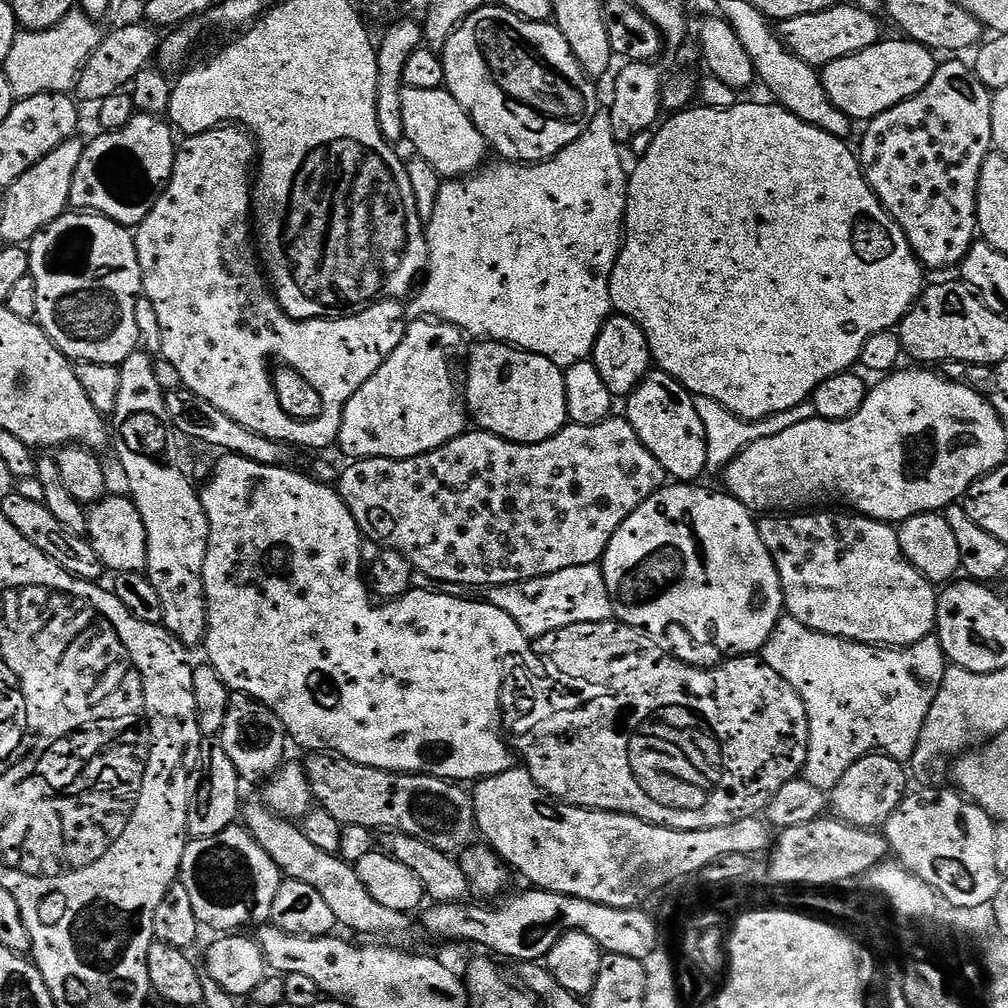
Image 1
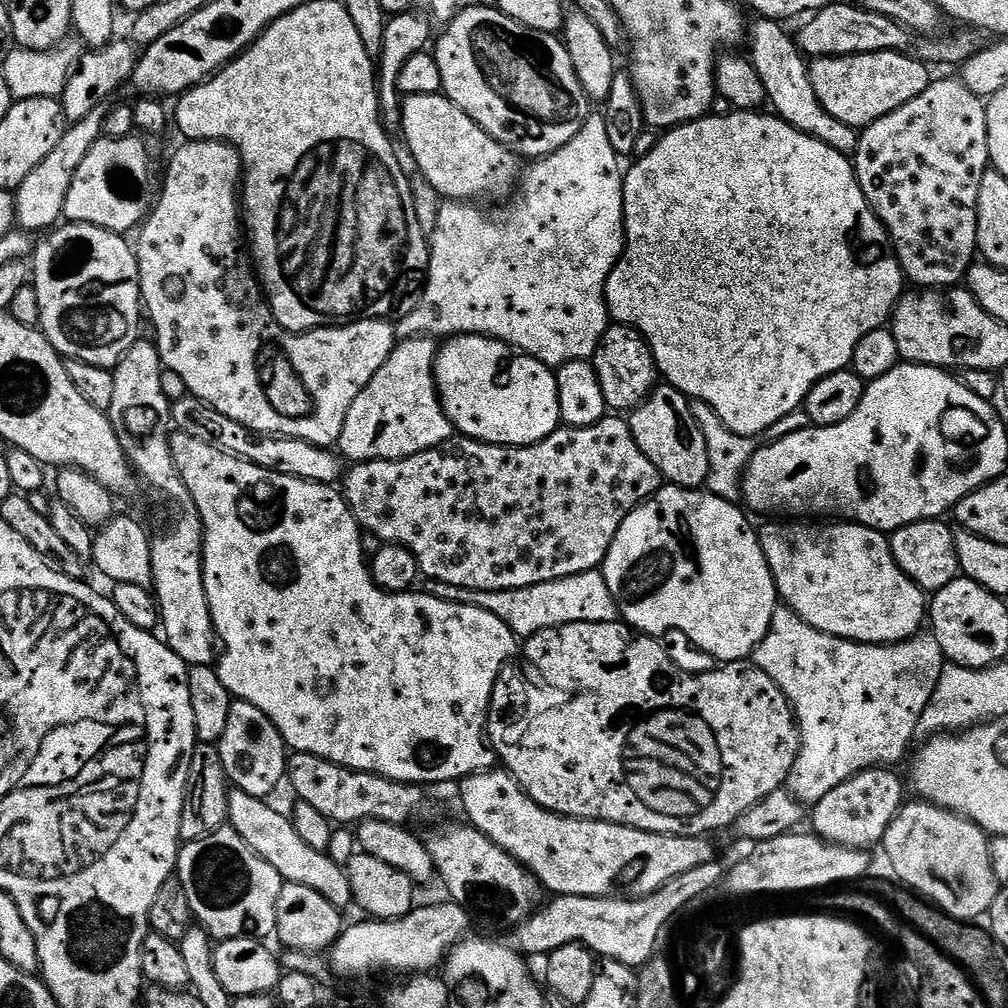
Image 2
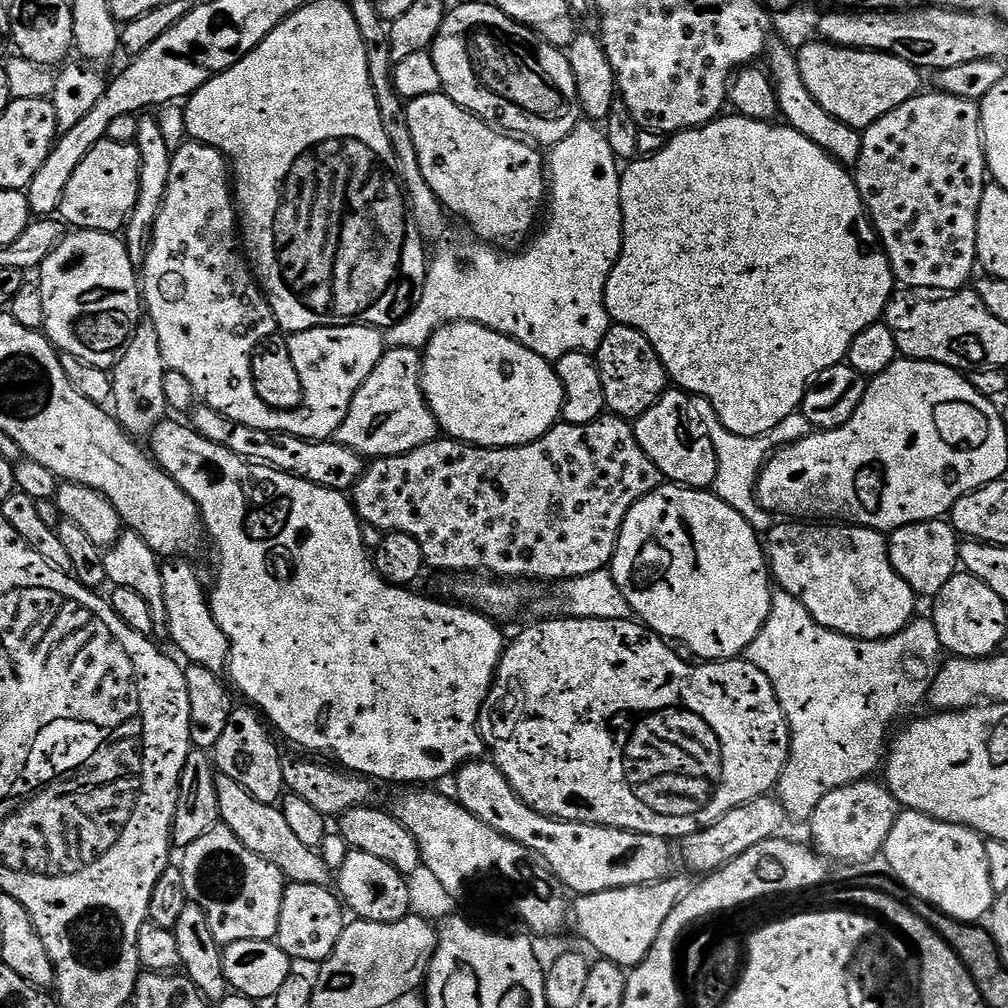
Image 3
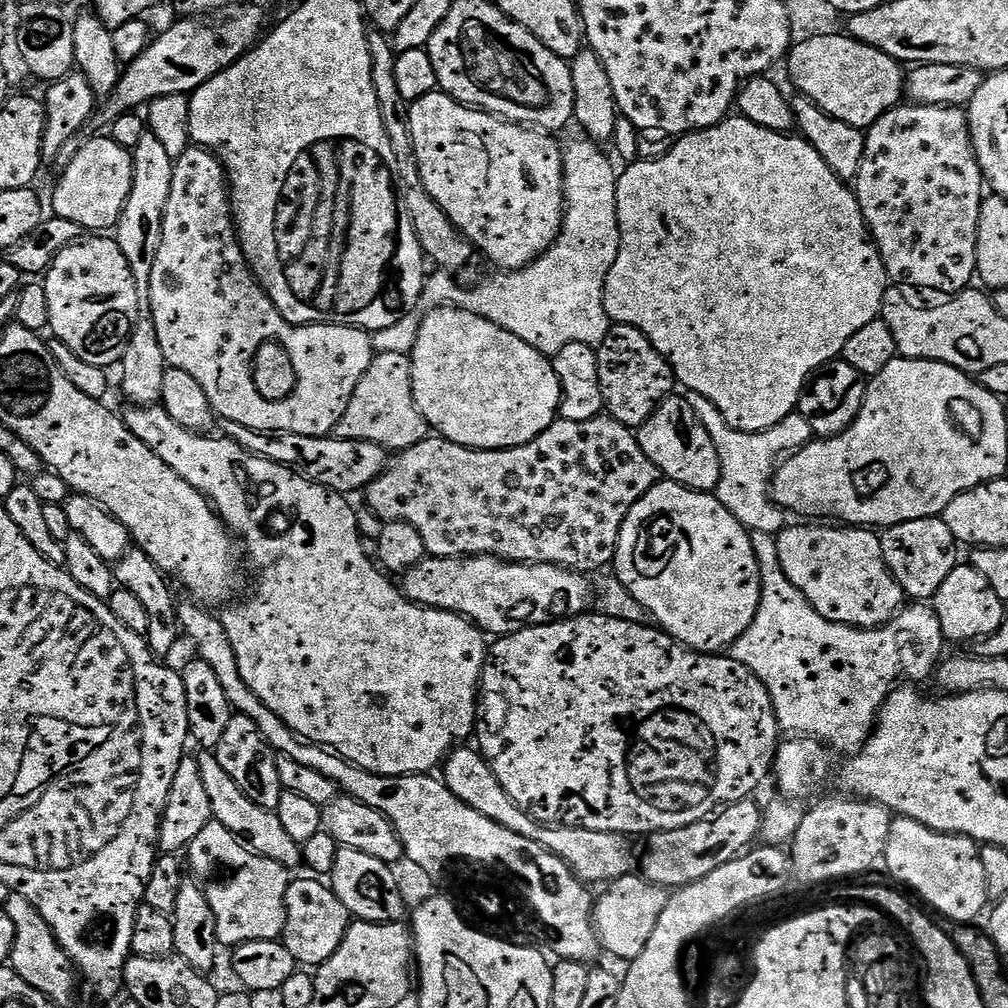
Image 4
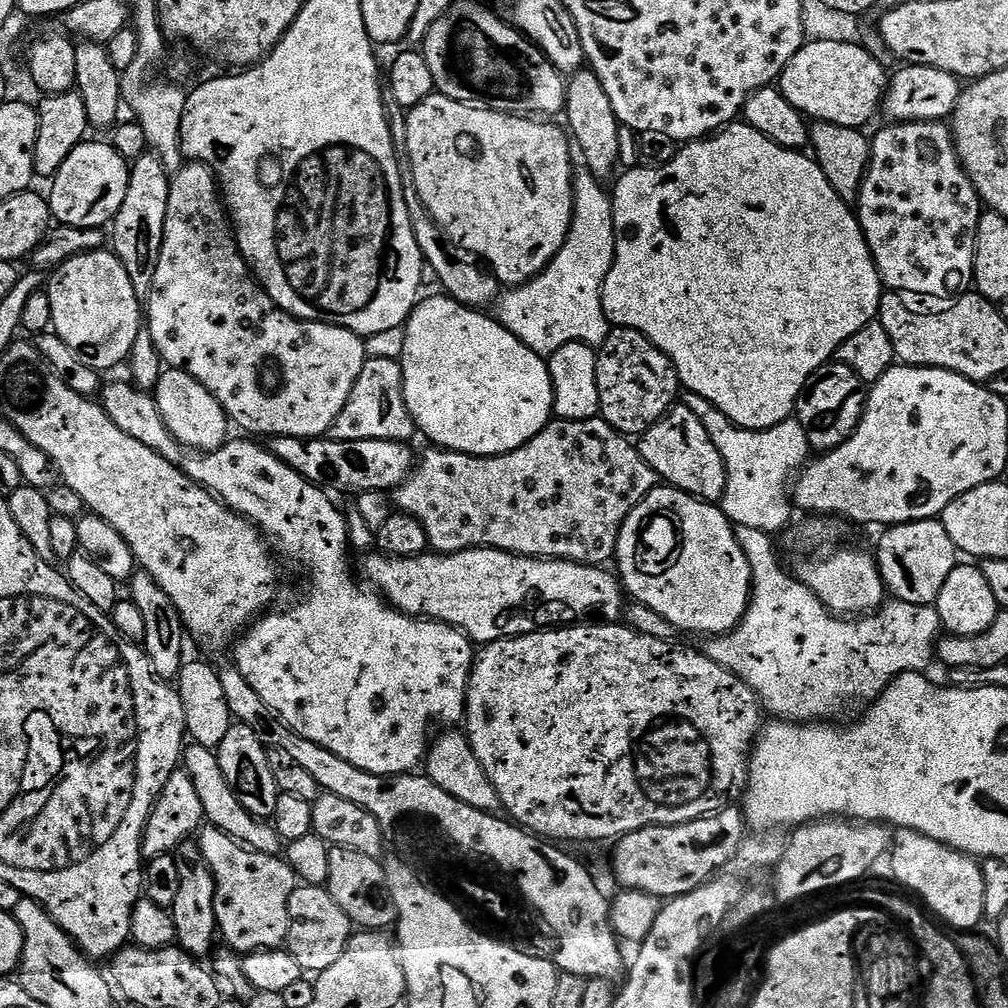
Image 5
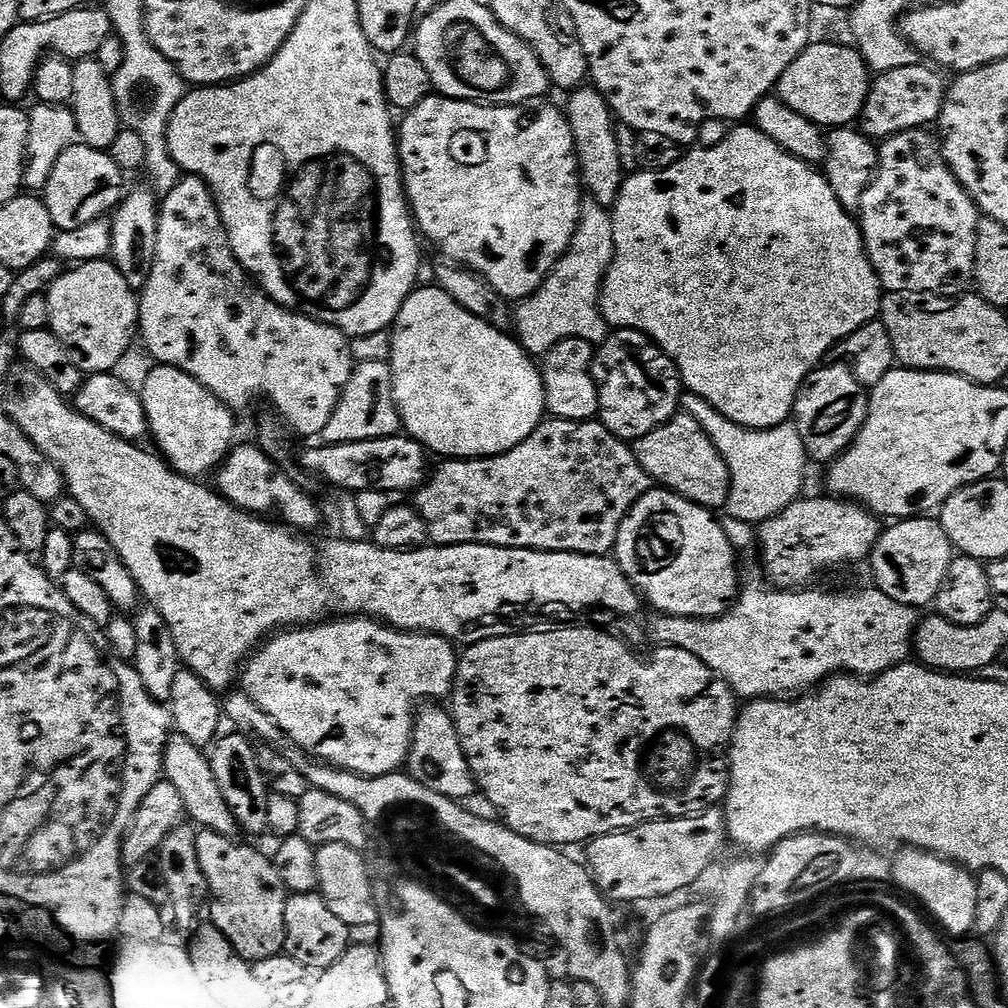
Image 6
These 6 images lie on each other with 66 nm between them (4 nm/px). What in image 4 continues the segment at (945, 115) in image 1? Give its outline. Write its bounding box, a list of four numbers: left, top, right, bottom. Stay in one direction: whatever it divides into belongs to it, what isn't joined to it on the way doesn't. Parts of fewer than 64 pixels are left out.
[854,102,986,294]

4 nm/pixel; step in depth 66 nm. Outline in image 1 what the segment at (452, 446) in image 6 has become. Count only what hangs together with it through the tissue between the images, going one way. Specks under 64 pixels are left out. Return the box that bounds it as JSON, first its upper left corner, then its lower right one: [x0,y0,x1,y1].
[462,342,568,444]

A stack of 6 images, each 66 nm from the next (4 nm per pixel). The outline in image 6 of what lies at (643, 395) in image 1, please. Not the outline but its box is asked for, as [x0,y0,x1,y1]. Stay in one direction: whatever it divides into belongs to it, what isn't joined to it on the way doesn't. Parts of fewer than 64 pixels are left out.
[631,414,730,510]

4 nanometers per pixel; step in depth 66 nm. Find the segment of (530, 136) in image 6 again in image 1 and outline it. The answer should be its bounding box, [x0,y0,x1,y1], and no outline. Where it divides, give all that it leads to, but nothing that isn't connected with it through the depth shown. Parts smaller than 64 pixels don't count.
[402,87,490,178]

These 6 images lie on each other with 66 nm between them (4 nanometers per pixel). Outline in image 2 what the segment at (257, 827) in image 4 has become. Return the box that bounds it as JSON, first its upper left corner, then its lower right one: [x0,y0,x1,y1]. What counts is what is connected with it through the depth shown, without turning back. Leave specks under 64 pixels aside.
[228,787,353,909]

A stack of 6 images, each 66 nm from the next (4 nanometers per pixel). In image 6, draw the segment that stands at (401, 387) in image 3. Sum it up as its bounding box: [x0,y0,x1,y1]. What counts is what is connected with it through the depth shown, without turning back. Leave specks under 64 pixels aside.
[322,362,401,445]

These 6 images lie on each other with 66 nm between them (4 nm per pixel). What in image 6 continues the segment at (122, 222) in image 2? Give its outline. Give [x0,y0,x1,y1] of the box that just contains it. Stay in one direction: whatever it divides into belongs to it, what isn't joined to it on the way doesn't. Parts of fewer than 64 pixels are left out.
[42,142,126,231]

